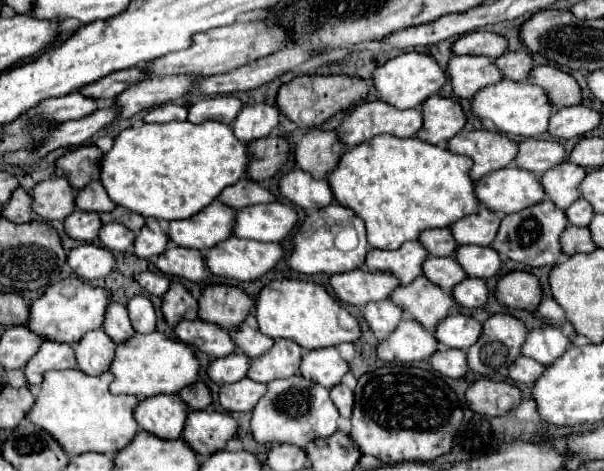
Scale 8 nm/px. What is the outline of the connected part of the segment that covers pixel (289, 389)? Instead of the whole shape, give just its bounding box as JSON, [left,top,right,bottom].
[252,376,338,446]

